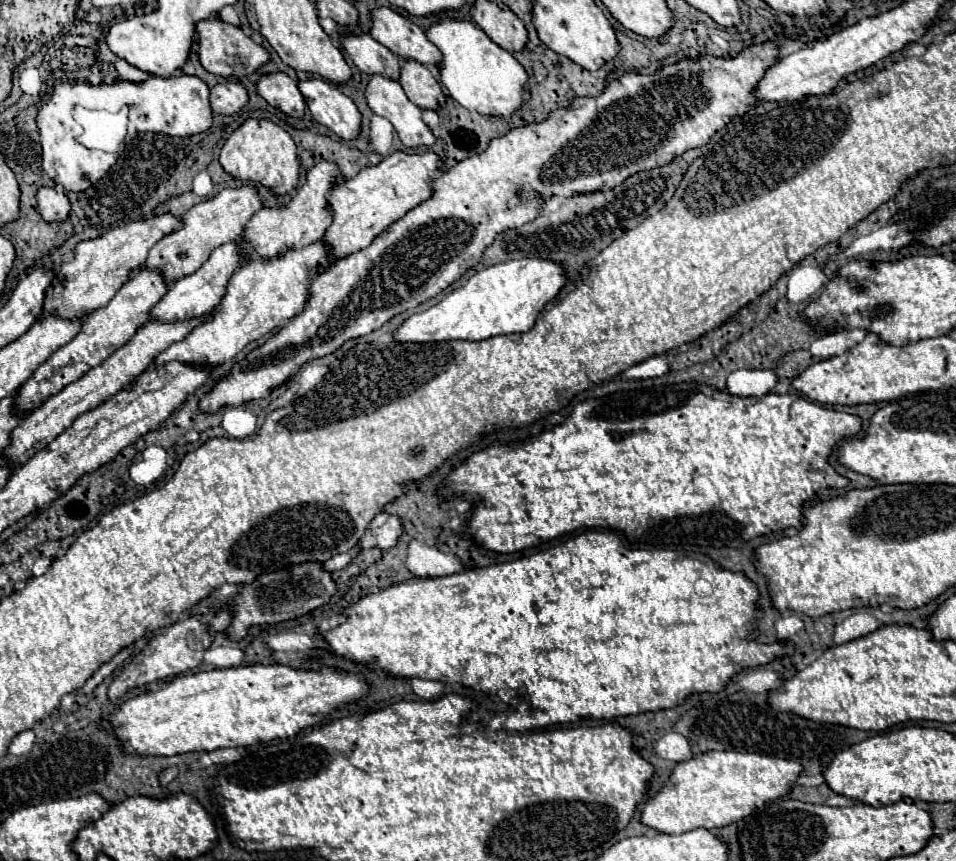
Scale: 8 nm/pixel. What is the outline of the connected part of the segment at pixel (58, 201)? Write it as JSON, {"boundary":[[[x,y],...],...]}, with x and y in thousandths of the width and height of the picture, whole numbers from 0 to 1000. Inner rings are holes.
{"boundary":[[[45,216],[39,221],[39,242],[47,258],[68,256],[74,246],[72,230],[60,218],[51,218],[51,216]]]}

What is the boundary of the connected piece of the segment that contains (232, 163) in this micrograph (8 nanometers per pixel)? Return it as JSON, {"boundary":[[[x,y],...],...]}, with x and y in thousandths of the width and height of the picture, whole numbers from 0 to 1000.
{"boundary":[[[258,137],[233,167],[229,179],[231,193],[246,207],[256,211],[273,211],[281,216],[288,225],[298,225],[306,221],[313,211],[313,186],[311,170],[300,151],[283,139]]]}

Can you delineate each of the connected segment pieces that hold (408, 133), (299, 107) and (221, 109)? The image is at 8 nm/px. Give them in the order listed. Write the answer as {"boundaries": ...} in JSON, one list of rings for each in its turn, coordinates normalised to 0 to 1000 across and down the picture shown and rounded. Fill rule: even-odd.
{"boundaries":[[[[390,86],[386,88],[382,114],[394,135],[405,137],[413,146],[426,172],[436,172],[440,167],[451,170],[455,165],[449,146],[440,139],[440,125],[424,111],[417,95]]],[[[283,84],[275,86],[269,93],[269,107],[296,132],[302,135],[317,135],[319,130],[319,114],[311,102],[311,95],[304,93],[298,84]]],[[[231,95],[221,102],[221,125],[227,132],[246,132],[258,121],[258,107],[248,95]]]]}

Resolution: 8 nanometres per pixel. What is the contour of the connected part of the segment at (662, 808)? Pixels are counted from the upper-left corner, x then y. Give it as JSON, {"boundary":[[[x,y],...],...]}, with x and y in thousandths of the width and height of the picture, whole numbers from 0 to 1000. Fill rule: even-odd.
{"boundary":[[[737,873],[710,885],[698,911],[677,929],[671,941],[671,957],[691,969],[714,969],[727,962],[754,962],[783,948],[802,929],[825,920],[838,890],[834,885],[775,873]]]}

